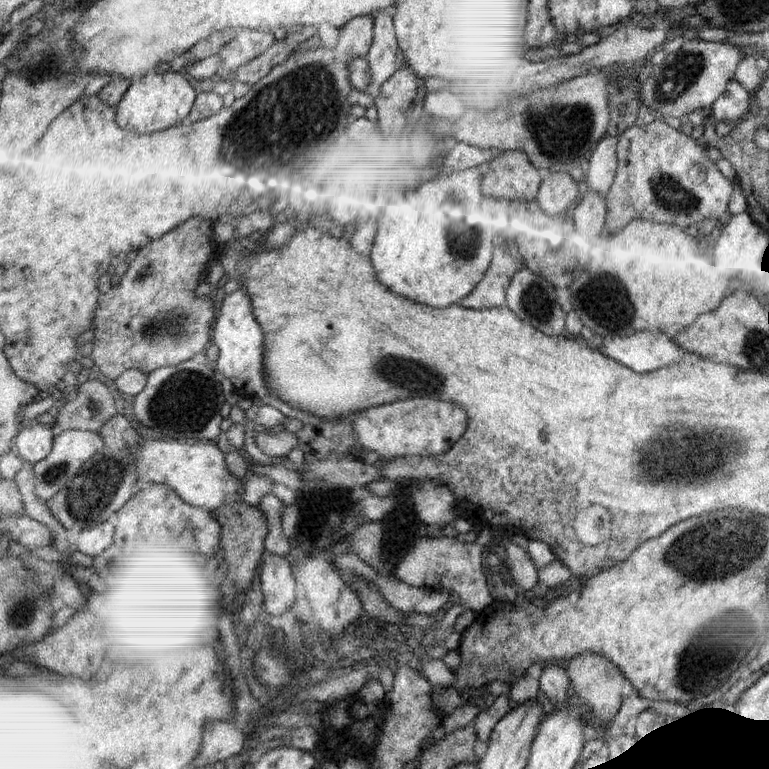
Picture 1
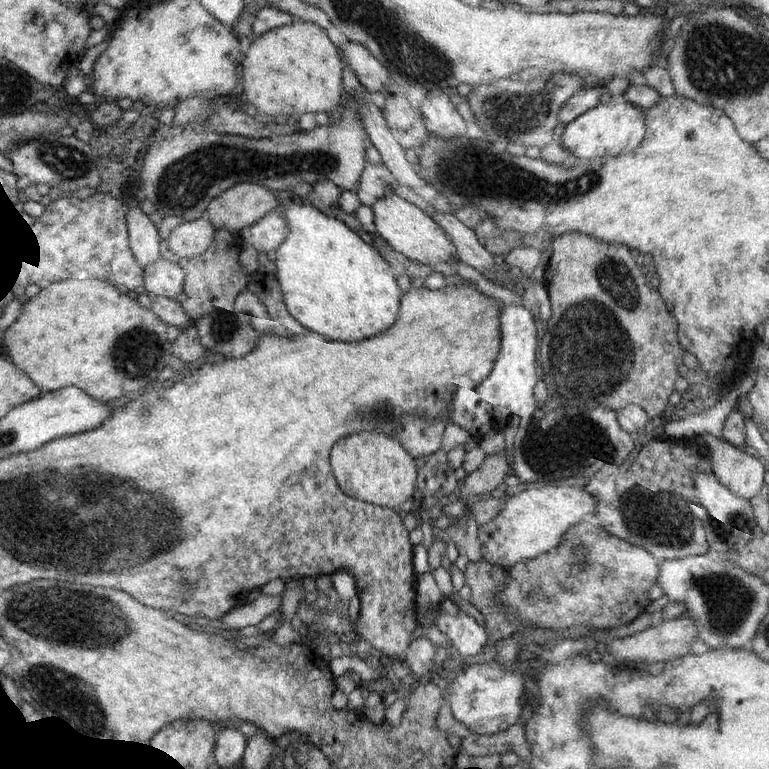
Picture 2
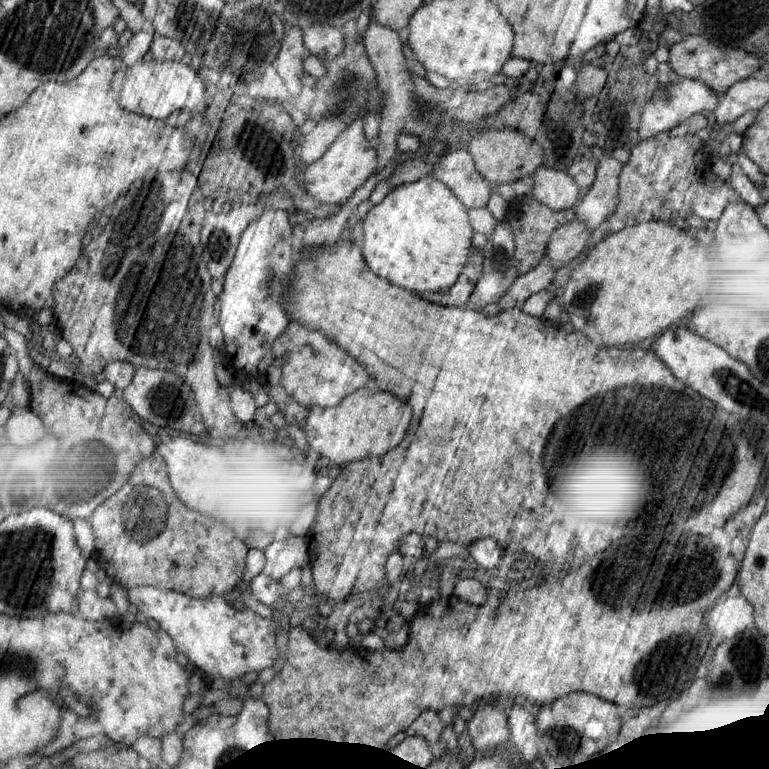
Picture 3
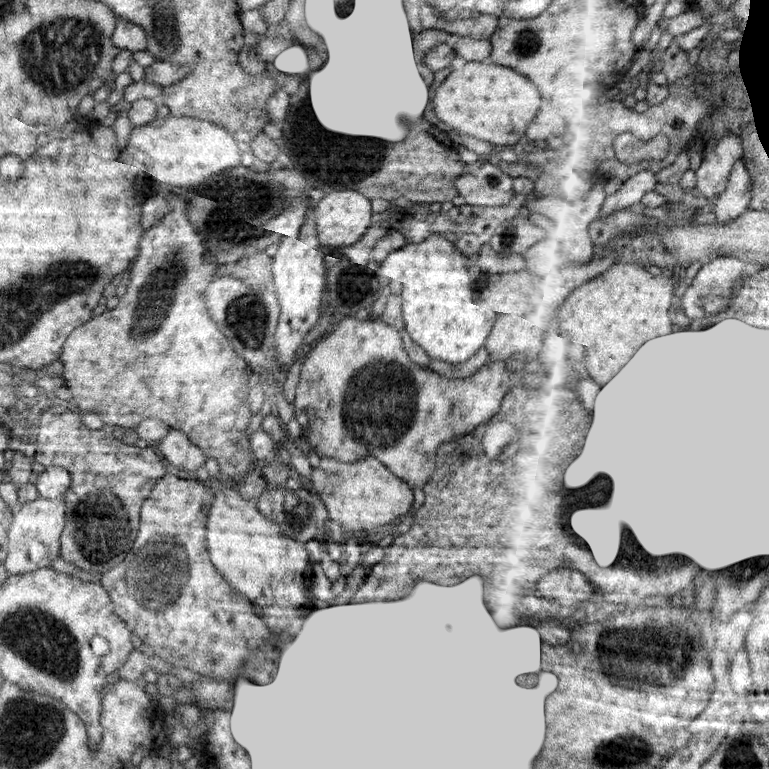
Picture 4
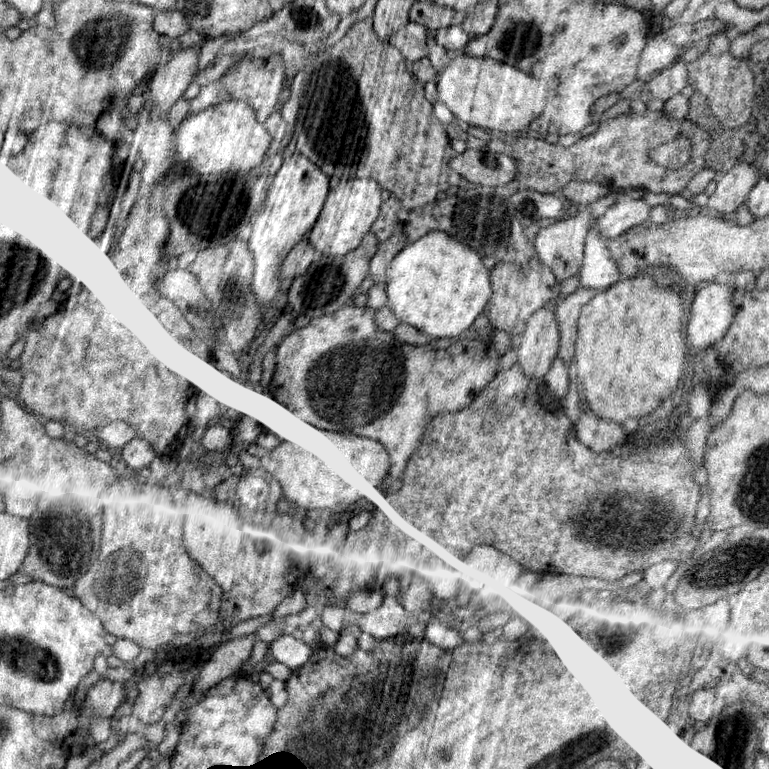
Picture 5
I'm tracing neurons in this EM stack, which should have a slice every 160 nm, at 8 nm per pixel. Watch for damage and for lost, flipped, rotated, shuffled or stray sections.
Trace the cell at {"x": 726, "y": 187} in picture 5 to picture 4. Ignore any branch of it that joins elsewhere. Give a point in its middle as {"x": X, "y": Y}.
{"x": 712, "y": 175}

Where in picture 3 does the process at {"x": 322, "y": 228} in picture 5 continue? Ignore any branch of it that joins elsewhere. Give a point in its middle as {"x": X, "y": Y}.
{"x": 351, "y": 161}

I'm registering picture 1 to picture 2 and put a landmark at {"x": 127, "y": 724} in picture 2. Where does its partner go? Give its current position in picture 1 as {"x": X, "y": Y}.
{"x": 648, "y": 681}

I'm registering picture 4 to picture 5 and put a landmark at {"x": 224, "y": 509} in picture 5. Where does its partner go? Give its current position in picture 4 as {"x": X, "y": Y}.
{"x": 267, "y": 518}

